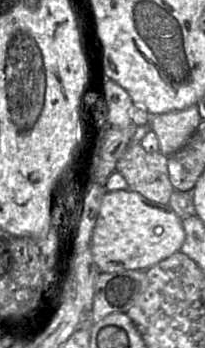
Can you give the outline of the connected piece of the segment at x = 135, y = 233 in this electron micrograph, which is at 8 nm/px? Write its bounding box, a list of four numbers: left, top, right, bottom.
[91,190,185,273]

